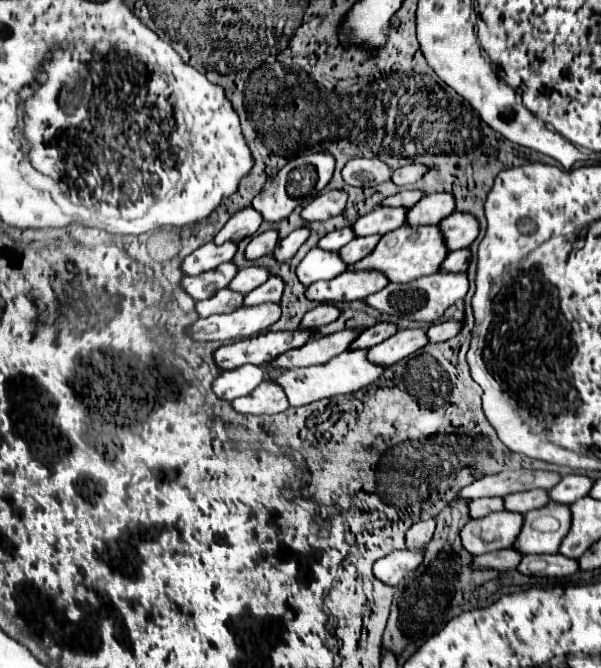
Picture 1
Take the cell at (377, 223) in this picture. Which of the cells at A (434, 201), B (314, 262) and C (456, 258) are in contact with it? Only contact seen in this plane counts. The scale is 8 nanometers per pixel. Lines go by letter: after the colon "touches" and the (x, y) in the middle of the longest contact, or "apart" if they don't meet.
A: touches (406, 215)
B: apart
C: apart

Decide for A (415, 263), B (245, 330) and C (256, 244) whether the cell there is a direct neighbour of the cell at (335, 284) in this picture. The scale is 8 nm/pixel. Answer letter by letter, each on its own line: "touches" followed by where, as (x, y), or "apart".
A: touches (372, 270)
B: apart
C: apart

